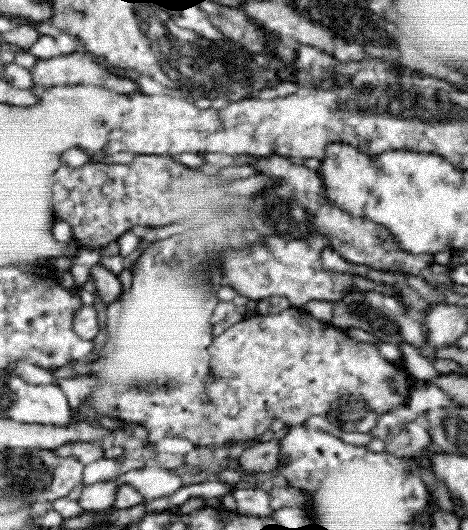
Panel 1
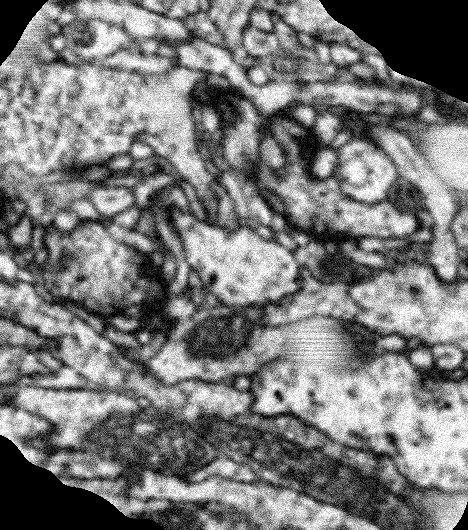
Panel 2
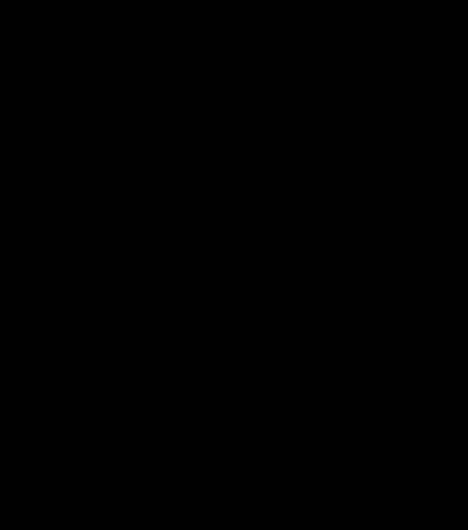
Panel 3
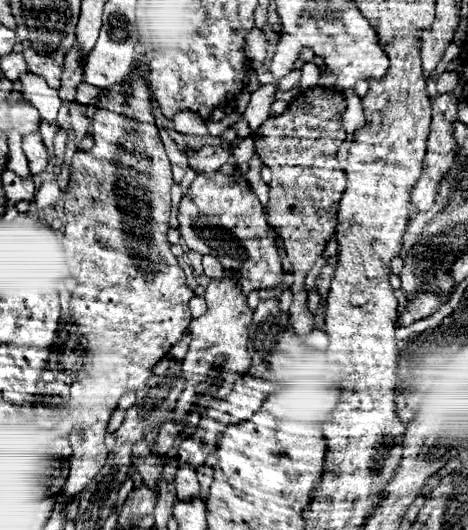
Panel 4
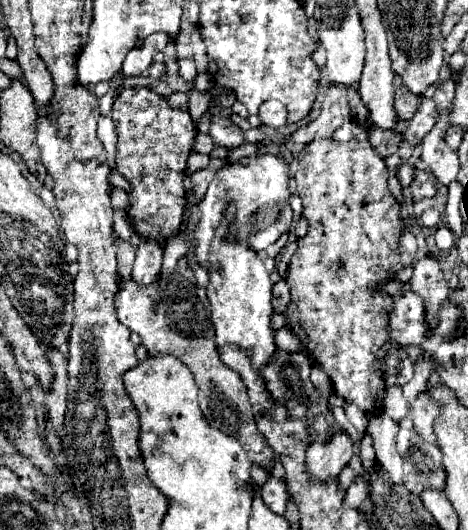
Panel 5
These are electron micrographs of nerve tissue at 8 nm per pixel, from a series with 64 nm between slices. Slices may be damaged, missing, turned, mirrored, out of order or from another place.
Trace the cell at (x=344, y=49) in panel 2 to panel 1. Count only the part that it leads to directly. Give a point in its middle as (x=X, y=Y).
(x=252, y=501)

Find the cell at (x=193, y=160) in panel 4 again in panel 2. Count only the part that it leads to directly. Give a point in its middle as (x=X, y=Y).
(x=111, y=202)

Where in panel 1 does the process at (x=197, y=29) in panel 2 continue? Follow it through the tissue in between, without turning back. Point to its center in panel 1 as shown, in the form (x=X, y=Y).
(x=88, y=453)

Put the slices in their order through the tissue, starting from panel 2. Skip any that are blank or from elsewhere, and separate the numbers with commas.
2, 5, 1, 4

